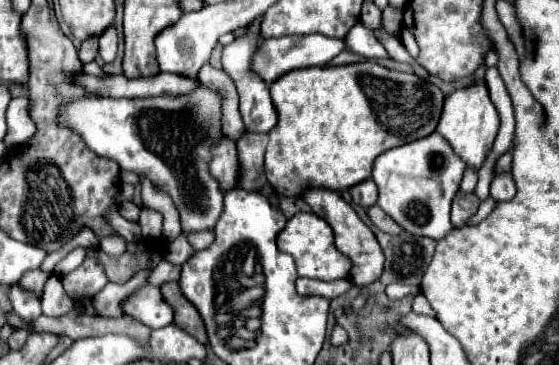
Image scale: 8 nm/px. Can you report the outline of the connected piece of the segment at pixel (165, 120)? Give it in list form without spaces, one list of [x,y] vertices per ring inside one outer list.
[[[201,85],[185,97],[163,95],[151,99],[61,99],[57,123],[77,133],[97,155],[115,159],[121,169],[147,175],[153,185],[159,185],[173,199],[181,215],[183,233],[167,247],[165,259],[173,265],[187,263],[193,253],[185,233],[213,229],[223,209],[223,193],[207,171],[211,155],[209,149],[217,139],[223,137],[221,95]]]

